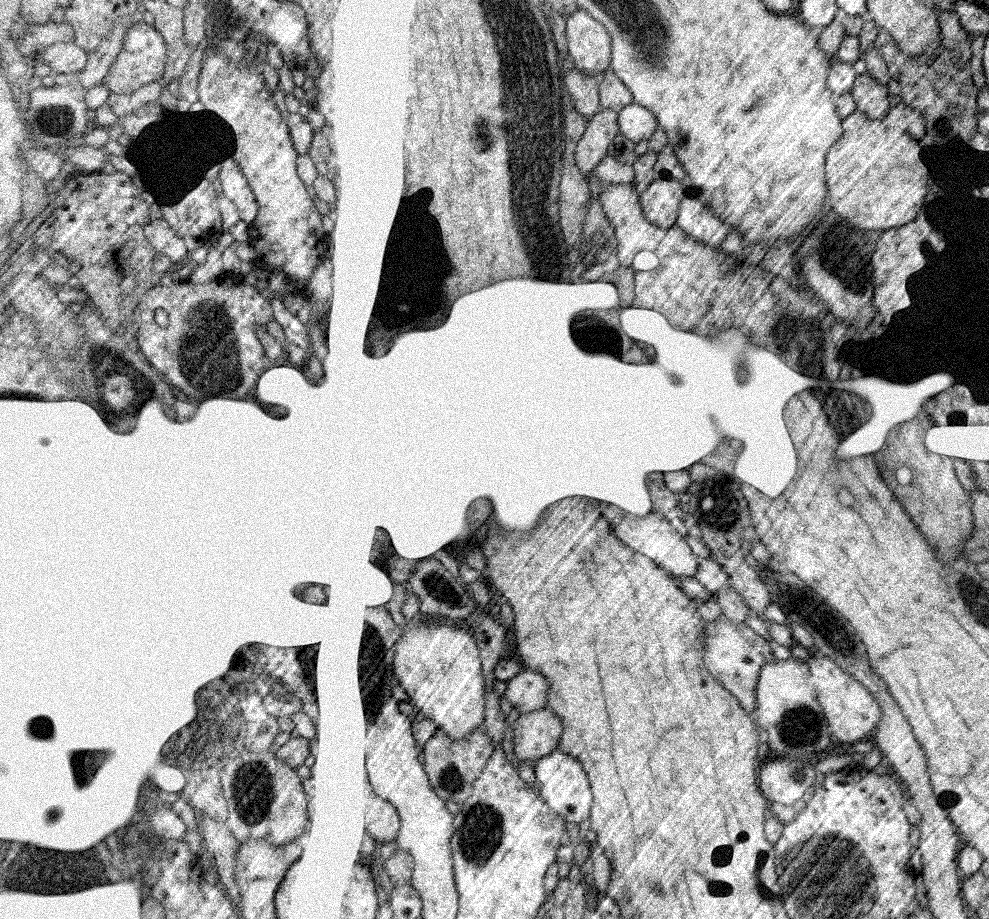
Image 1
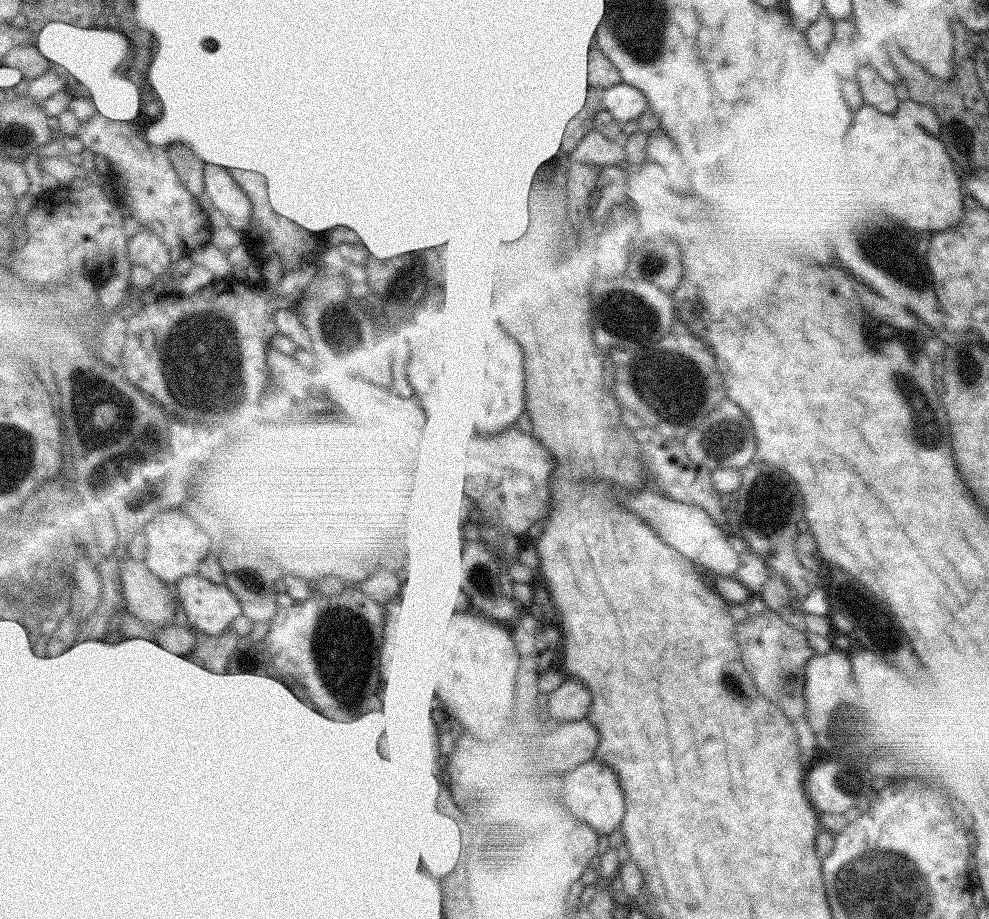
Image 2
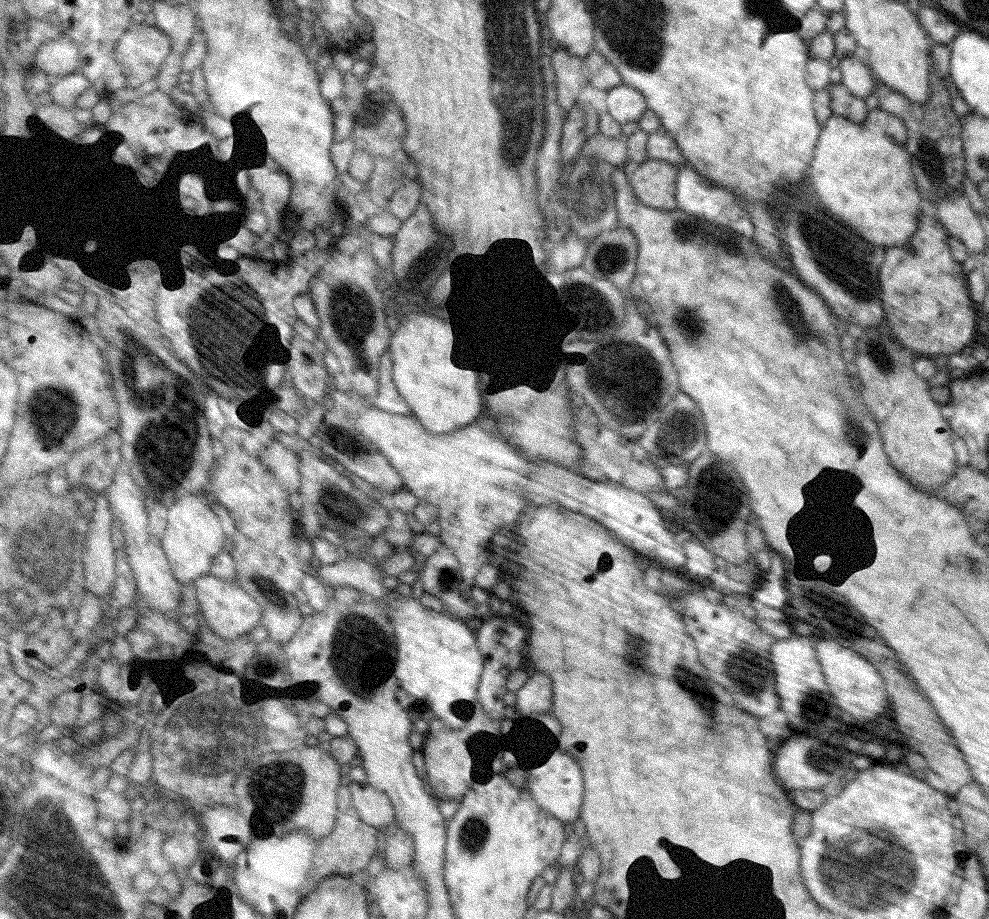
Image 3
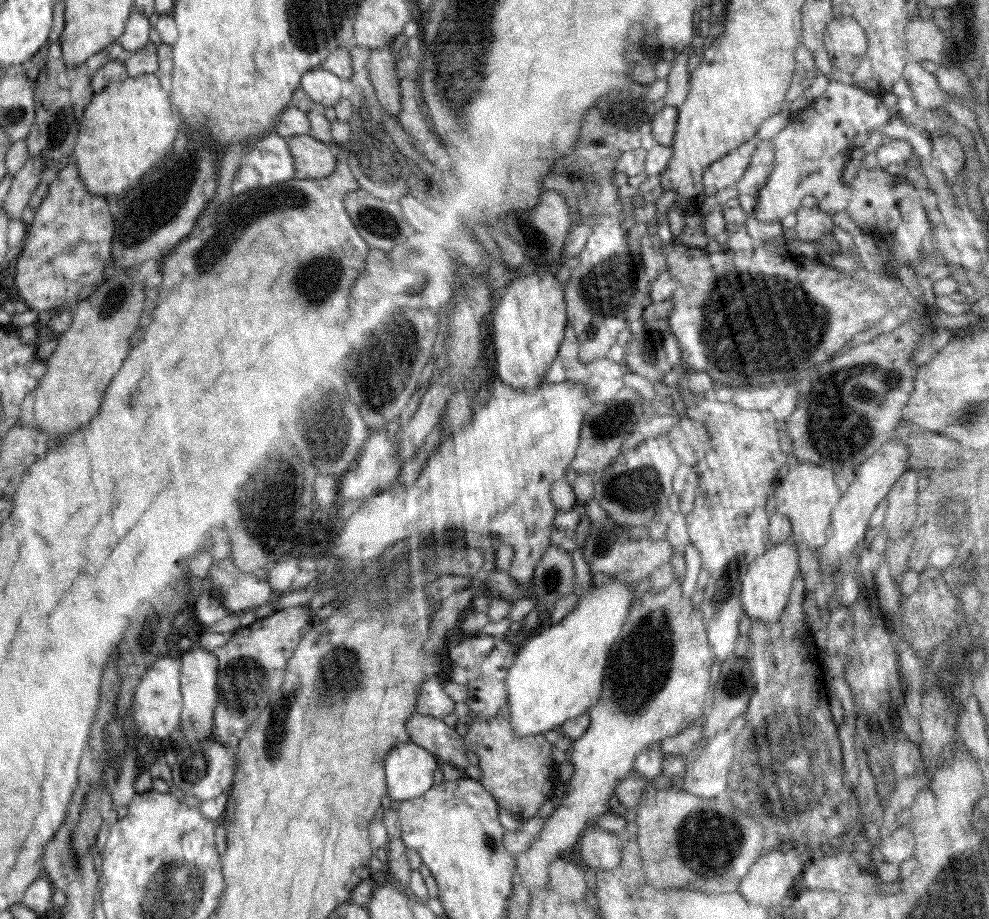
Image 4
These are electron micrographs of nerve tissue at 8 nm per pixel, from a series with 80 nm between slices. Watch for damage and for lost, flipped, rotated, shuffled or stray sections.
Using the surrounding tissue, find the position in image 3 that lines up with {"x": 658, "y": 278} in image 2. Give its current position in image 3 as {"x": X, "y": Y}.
{"x": 616, "y": 273}

